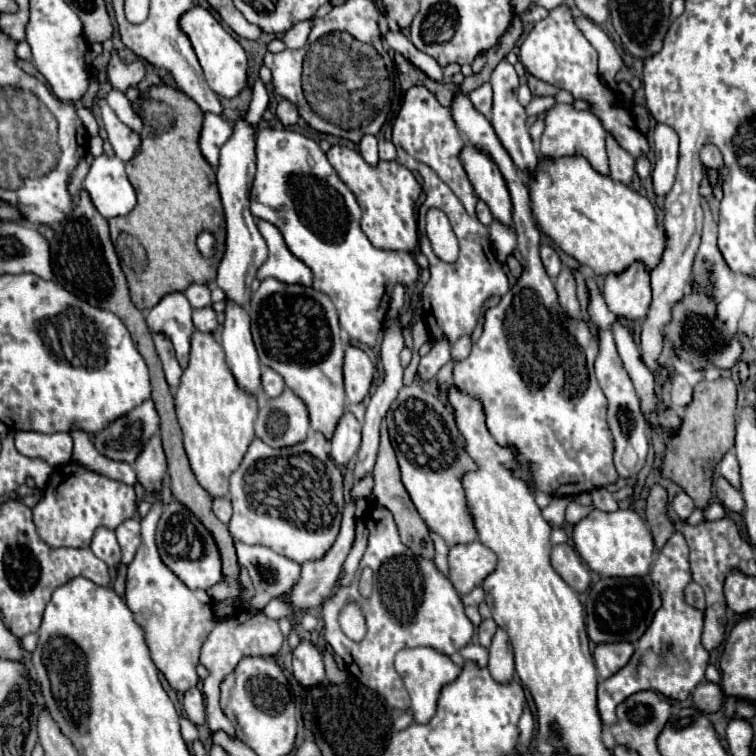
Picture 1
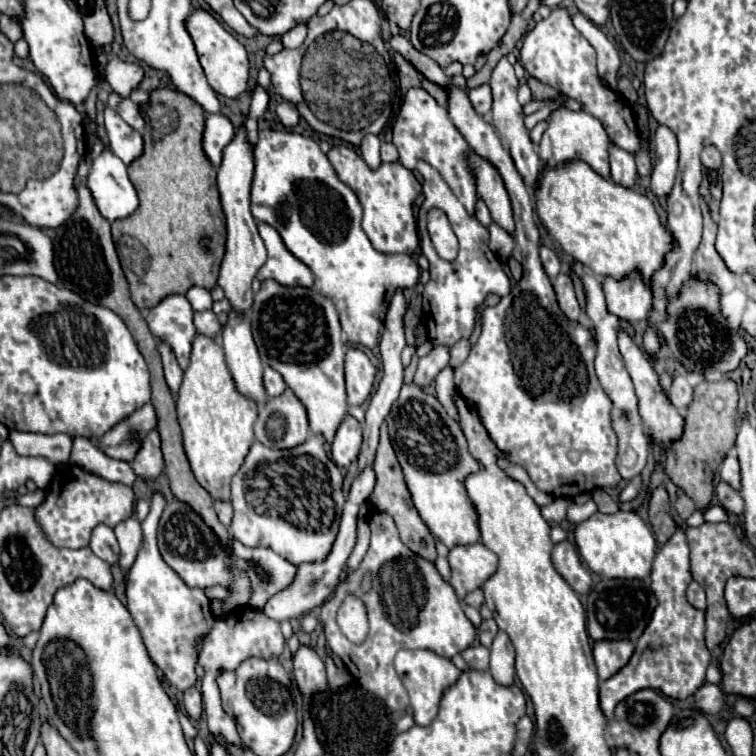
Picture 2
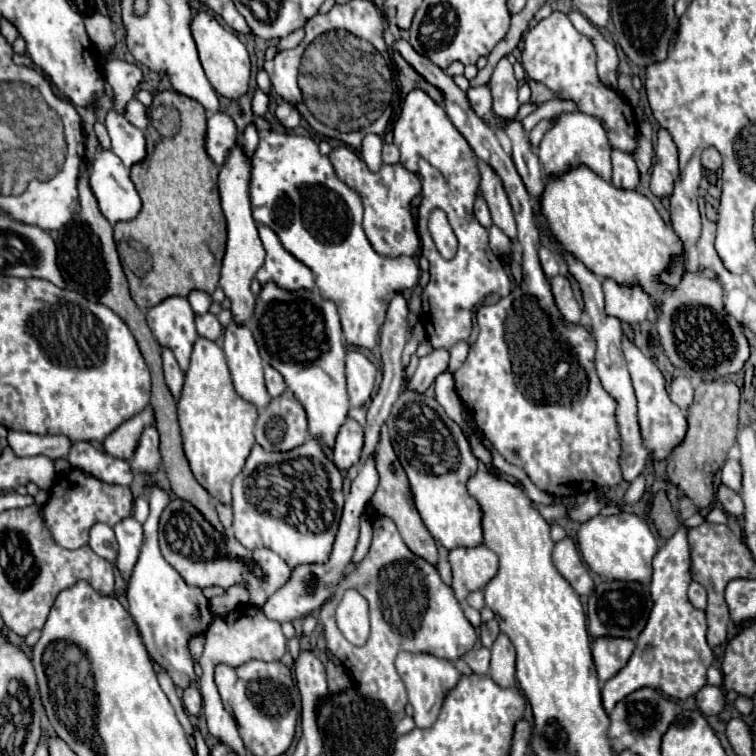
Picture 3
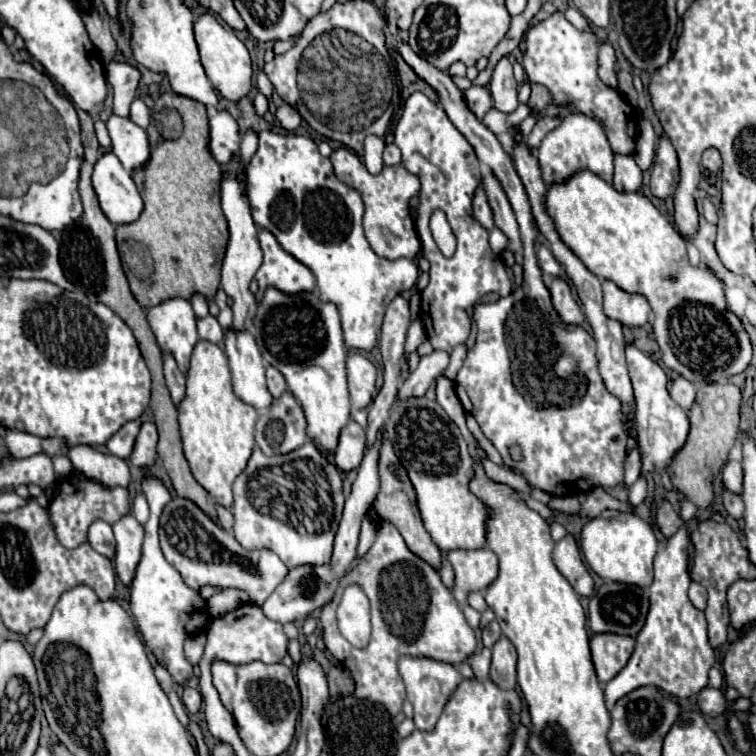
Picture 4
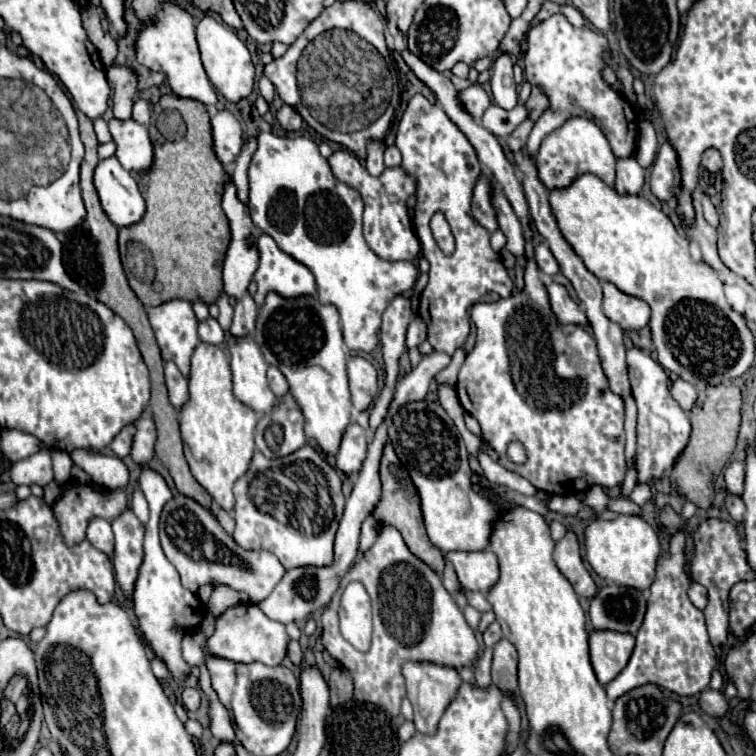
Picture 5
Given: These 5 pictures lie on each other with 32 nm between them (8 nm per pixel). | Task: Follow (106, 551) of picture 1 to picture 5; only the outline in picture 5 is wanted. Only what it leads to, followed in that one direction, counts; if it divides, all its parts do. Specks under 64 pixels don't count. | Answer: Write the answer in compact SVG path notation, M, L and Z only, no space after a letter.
M94 518L90 524L88 524L88 532L86 532L90 544L104 552L106 556L112 556L114 552L114 534L112 534L112 526L110 522L102 520L102 518Z

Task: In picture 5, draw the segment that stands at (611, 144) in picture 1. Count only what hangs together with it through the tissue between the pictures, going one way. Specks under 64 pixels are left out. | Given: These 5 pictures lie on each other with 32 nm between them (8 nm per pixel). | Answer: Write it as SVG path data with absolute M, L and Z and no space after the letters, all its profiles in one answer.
M632 156L616 160L616 192L638 194L644 186L644 170L634 162Z

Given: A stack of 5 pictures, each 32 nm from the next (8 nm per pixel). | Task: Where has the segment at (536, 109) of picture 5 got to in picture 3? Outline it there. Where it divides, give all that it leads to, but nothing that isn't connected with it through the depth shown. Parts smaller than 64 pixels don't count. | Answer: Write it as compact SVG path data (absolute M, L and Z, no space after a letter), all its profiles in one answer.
M528 80L528 86L530 86L530 90L532 90L532 102L536 102L536 104L548 102L548 100L552 100L552 98L556 96L550 88L546 88L544 84L540 84L540 82L536 82L536 80Z

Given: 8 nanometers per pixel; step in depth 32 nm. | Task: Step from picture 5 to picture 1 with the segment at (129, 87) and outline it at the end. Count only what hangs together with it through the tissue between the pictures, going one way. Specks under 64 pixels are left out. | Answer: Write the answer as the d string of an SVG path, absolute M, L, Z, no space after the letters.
M140 58L128 66L124 66L122 62L110 62L108 78L116 90L124 92L128 86L136 86L144 78L144 62Z

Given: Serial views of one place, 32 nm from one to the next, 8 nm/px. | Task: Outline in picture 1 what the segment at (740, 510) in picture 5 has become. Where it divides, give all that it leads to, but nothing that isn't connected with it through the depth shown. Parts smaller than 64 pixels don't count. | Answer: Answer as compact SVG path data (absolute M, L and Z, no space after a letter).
M718 478L716 480L716 496L720 500L720 504L730 510L730 512L742 512L744 510L744 498L740 494L740 490L736 490L726 478Z

